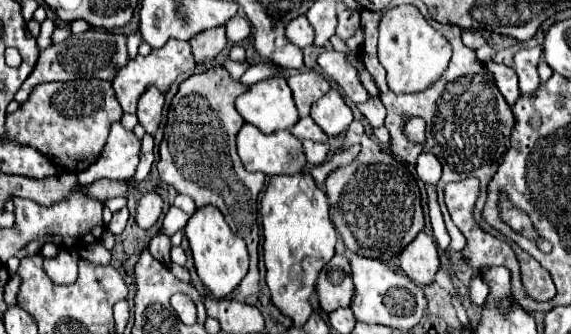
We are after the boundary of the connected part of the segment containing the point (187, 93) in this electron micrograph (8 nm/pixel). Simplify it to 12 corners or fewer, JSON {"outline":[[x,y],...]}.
{"outline":[[225,67],[187,77],[169,107],[159,177],[217,207],[249,249],[231,297],[259,293],[265,175],[235,149],[247,87]]}

